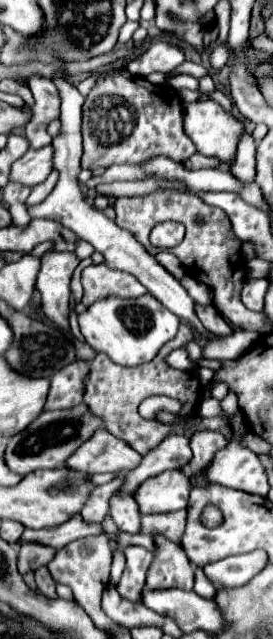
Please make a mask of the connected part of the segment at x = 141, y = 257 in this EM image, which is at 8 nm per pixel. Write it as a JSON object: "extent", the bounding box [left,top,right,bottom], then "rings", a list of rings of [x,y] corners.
{"extent":[29,71,215,339],"rings":[[[59,71],[53,79],[53,83],[57,85],[59,93],[61,93],[61,123],[63,123],[63,129],[61,129],[61,135],[53,139],[53,147],[55,147],[55,155],[53,155],[53,163],[55,163],[55,169],[59,171],[59,181],[53,189],[53,193],[37,207],[29,209],[29,215],[33,219],[53,219],[57,223],[61,223],[63,227],[75,231],[79,235],[79,239],[91,243],[95,247],[95,251],[99,251],[103,257],[105,257],[105,263],[113,269],[119,269],[119,271],[127,271],[131,275],[135,275],[147,289],[153,297],[157,297],[171,313],[175,313],[179,319],[187,321],[189,325],[193,325],[199,335],[207,335],[209,339],[215,339],[215,335],[207,333],[201,325],[201,321],[197,319],[195,315],[195,309],[193,309],[193,299],[189,297],[189,293],[185,291],[185,287],[161,265],[155,261],[153,255],[149,255],[145,251],[145,247],[141,247],[137,243],[137,239],[127,231],[127,229],[121,229],[113,219],[109,219],[103,211],[95,209],[93,205],[89,205],[85,201],[85,195],[79,187],[79,171],[81,171],[81,153],[83,153],[83,147],[81,147],[81,107],[83,107],[83,95],[71,85],[67,83],[67,77]]]}

